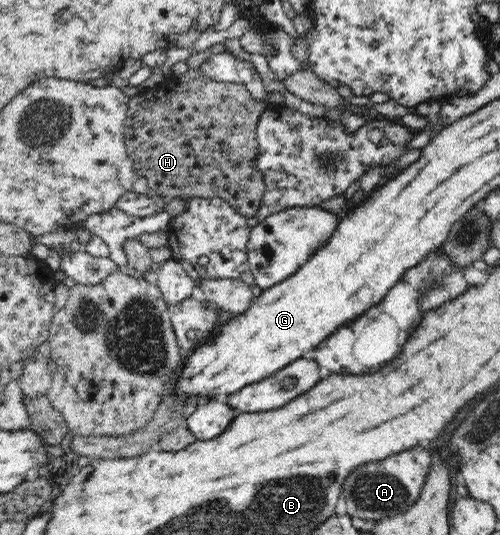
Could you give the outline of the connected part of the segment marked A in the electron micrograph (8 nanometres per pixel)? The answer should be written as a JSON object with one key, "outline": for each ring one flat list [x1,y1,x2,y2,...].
{"outline":[[418,444,410,450,391,454,379,461,364,463,351,470,341,486,341,496,346,504,347,514,361,519,393,517,408,510,422,490,430,470,432,454,426,444]]}

